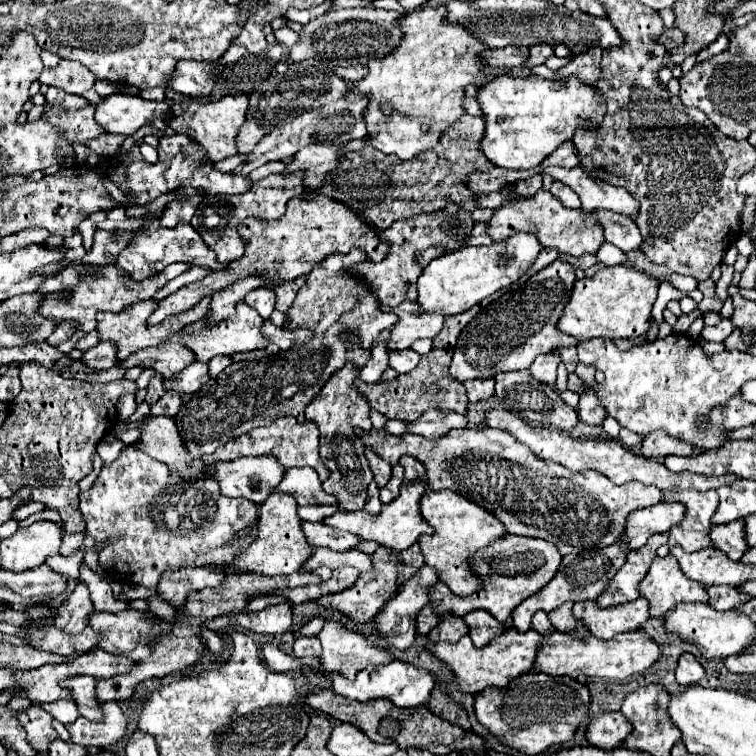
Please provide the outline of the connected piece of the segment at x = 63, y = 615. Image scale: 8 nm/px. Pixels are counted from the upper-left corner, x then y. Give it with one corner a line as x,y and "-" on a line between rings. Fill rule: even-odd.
80,583
60,605
58,617
56,617
56,627
60,631
66,631
68,635
78,635
82,627
88,625
88,617
94,611
88,587

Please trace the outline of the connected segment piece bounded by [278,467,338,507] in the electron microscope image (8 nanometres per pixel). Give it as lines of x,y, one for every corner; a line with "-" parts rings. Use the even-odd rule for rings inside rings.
292,467
286,471
282,483
278,485
278,491
294,493
296,501
300,505
334,505
338,507
338,499
334,495
322,491
322,481
318,479
318,473
312,467

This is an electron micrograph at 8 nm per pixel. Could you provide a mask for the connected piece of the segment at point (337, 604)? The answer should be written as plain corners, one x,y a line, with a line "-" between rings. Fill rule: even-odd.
380,547
372,557
374,557
372,559
374,561
374,573
364,573
358,577
354,587
342,591
342,593
320,597
318,601
324,607
334,607
338,611
344,611
346,615
354,617
358,623
364,623
364,621
376,617
382,611
382,607
392,599
392,595
398,593
398,589
400,589
398,587
398,563
400,563
400,559
398,559
398,553
390,551
388,547

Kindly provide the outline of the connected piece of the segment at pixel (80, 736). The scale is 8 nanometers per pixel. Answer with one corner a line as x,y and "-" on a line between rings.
110,701
102,705
104,719
100,723
92,723
86,717
78,717
74,723
68,723
66,729
72,735
72,743
78,745
94,745
94,747
108,747
118,743
126,733
126,717
118,703

